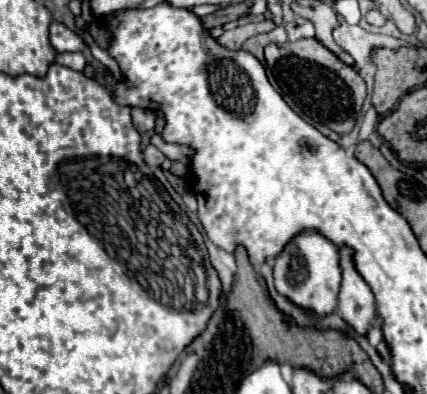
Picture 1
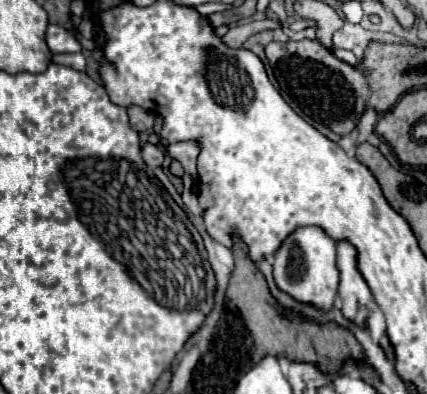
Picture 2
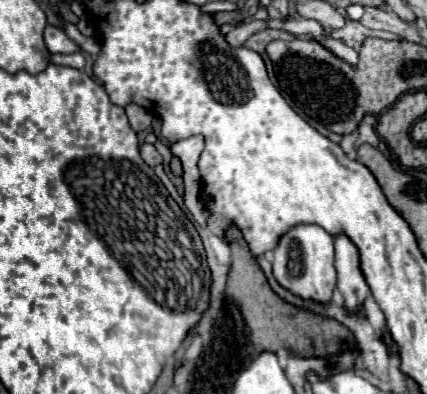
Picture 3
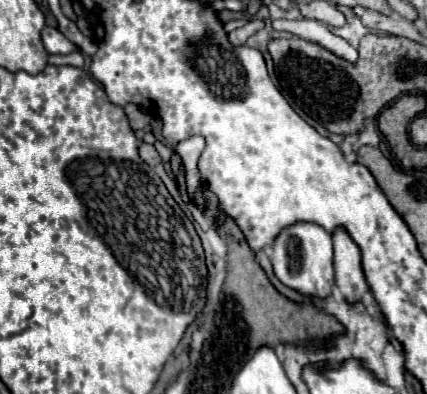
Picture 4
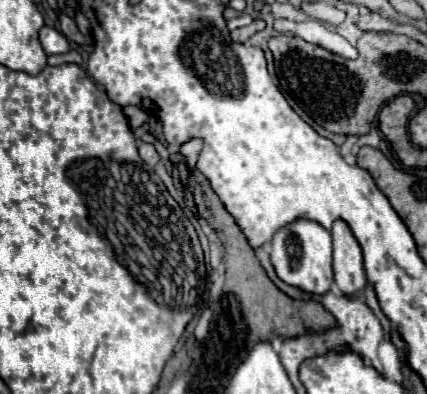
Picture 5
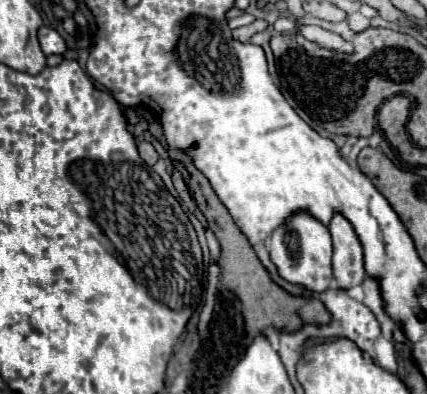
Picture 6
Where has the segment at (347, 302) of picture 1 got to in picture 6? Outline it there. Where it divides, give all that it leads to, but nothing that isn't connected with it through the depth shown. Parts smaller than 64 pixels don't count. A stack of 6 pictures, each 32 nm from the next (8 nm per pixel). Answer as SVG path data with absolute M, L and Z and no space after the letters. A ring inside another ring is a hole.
M336 214L328 226L334 242L334 256L332 256L332 270L338 288L354 288L364 282L366 270L362 260L362 246L358 236L354 234L352 224Z

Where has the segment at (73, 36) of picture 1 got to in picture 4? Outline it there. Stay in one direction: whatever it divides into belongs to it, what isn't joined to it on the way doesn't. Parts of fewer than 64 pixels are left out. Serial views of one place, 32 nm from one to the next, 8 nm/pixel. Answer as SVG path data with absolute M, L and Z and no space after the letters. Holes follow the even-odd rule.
M46 26L42 30L42 42L48 54L68 54L76 50L76 46L58 28L52 28L52 26Z

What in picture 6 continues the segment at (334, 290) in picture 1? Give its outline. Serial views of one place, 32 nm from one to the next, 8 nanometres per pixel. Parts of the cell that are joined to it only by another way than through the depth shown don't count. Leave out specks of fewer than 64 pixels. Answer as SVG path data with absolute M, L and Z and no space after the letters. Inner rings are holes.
M300 212L292 220L284 222L270 236L270 258L278 268L278 274L292 284L300 284L314 292L324 292L332 282L332 238L324 224L314 220L310 214Z

